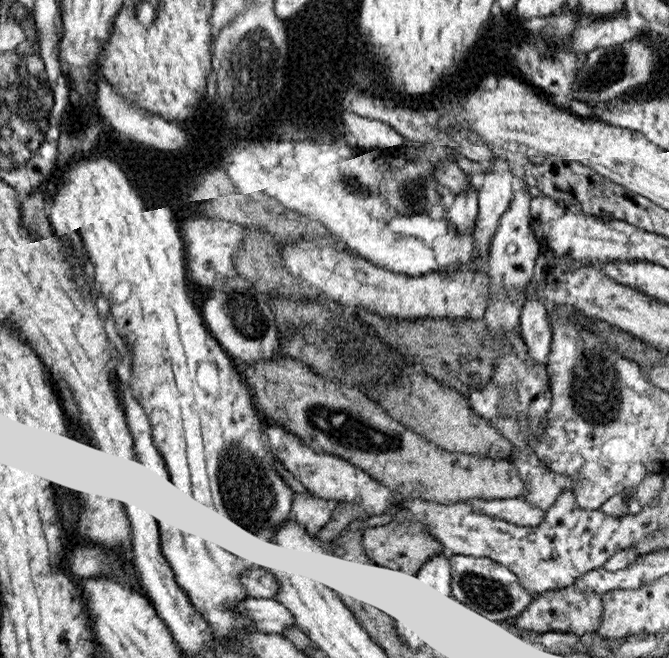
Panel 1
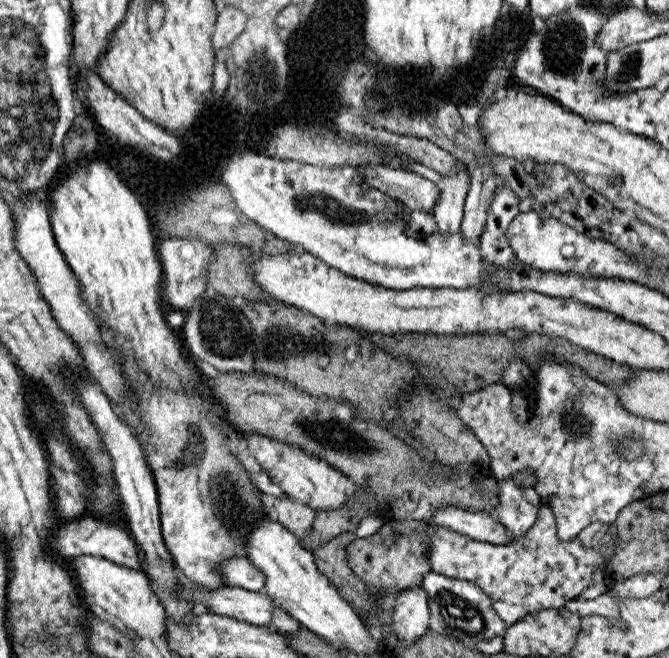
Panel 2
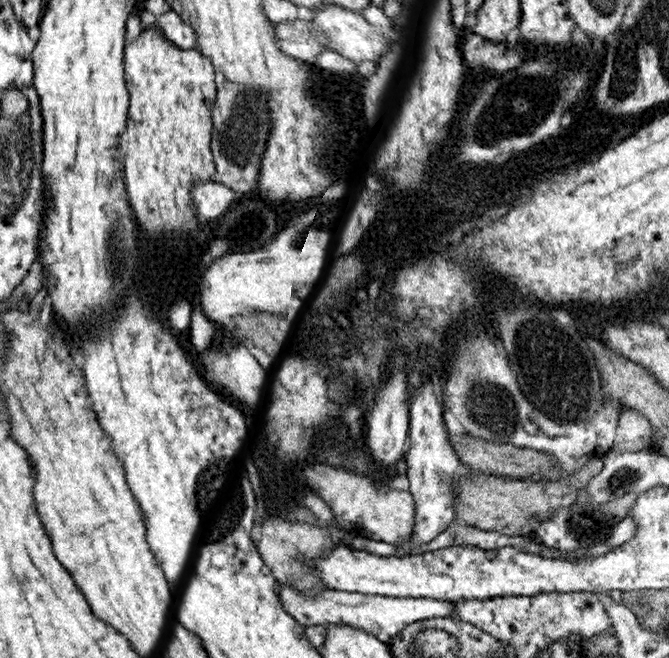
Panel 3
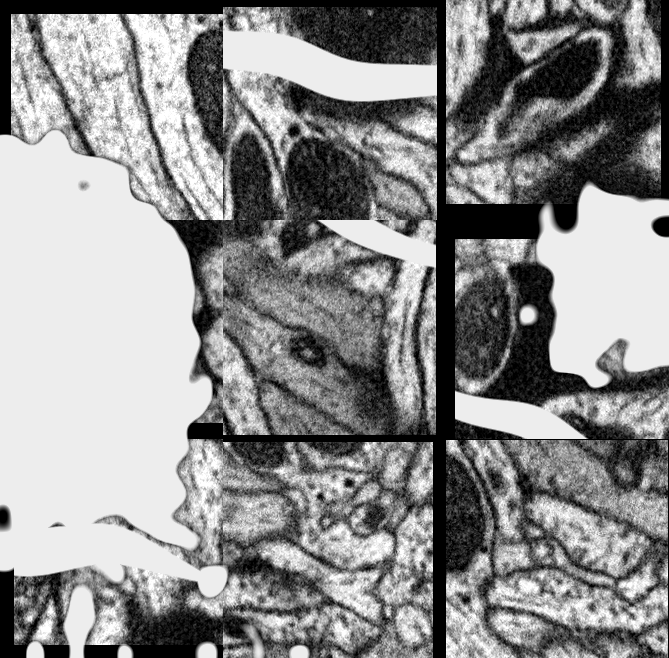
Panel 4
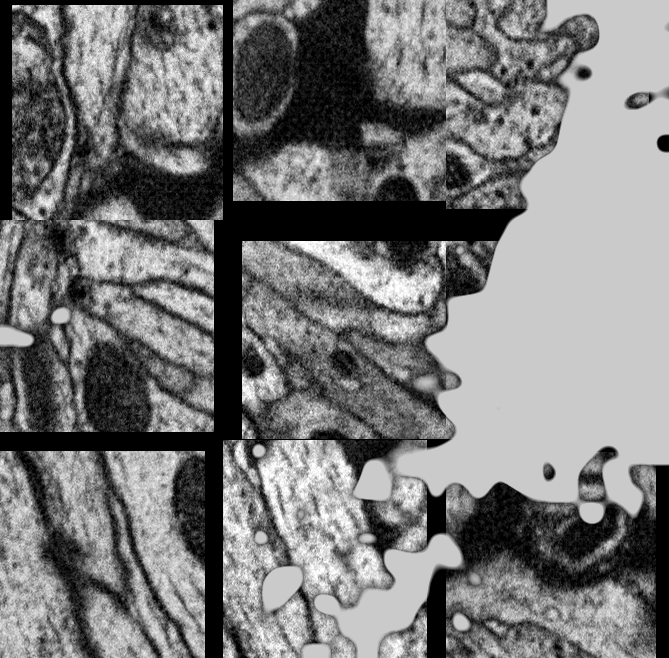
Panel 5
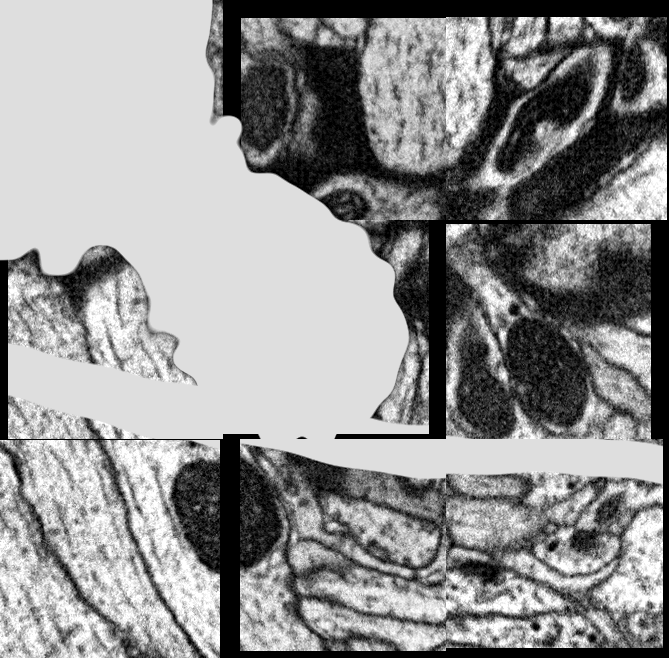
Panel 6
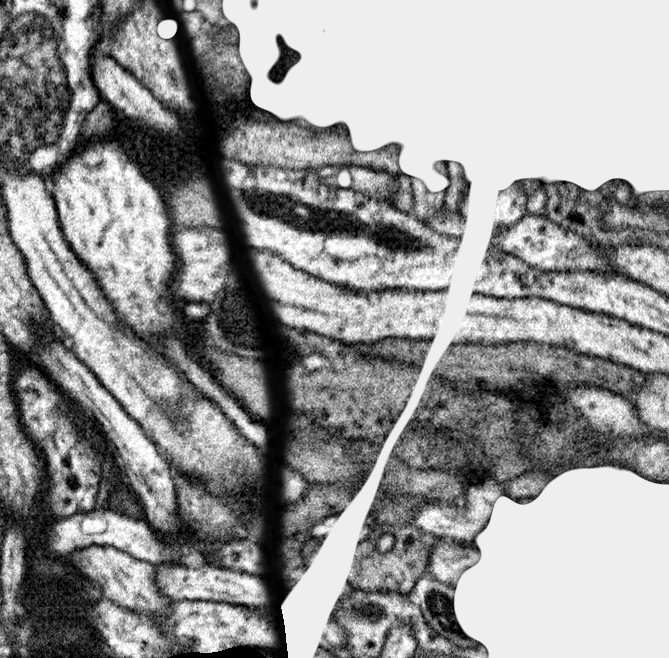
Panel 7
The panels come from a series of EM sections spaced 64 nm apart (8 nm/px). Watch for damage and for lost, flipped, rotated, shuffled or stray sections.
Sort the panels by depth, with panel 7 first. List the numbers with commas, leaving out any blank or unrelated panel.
7, 2, 1, 5, 4, 6, 3

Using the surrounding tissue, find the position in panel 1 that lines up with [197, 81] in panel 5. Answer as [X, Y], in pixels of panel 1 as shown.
[182, 62]

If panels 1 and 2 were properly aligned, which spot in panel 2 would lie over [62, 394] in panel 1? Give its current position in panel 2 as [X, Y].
[41, 414]

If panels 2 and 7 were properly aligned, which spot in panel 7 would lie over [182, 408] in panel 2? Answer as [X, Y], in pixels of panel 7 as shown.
[194, 400]

